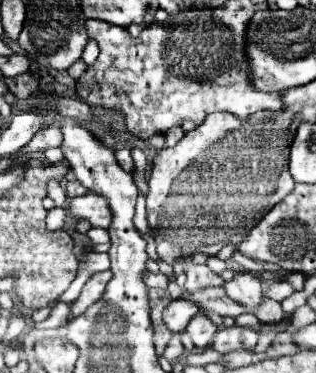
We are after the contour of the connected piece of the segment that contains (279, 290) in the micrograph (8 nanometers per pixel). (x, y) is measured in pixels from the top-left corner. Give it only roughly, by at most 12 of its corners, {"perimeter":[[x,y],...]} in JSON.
{"perimeter":[[277,282],[269,290],[269,298],[281,302],[295,288],[287,282]]}

